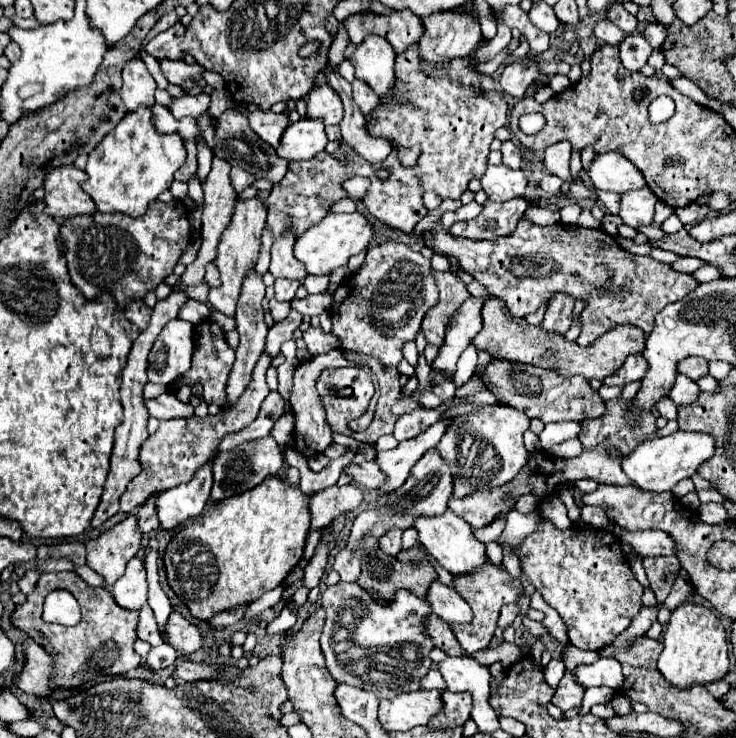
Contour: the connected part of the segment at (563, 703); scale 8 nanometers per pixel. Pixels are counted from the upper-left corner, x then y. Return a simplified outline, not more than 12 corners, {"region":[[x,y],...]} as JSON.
{"region":[[566,671],[552,703],[562,711],[582,705],[586,689]]}

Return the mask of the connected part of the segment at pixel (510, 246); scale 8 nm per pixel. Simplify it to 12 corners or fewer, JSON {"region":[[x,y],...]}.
{"region":[[522,219],[510,235],[434,253],[516,317],[558,291],[584,301],[590,347],[624,323],[650,333],[700,285],[602,229]]}

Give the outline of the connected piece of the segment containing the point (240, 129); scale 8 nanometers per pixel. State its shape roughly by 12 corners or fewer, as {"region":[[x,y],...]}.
{"region":[[234,109],[216,119],[214,153],[280,183],[286,159]]}

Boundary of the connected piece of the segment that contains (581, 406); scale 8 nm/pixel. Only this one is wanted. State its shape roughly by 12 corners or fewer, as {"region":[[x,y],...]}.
{"region":[[500,359],[480,375],[502,405],[544,423],[604,401],[582,375]]}

